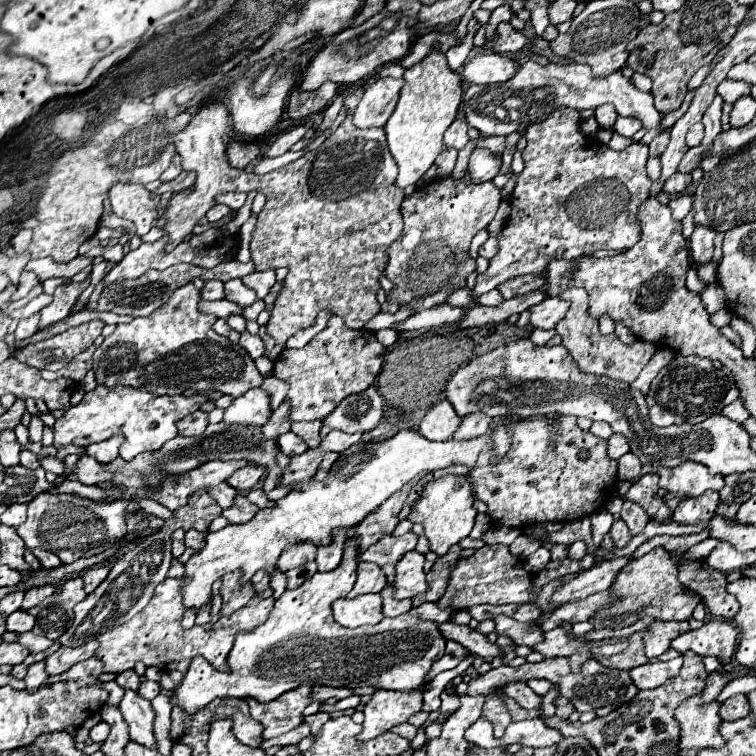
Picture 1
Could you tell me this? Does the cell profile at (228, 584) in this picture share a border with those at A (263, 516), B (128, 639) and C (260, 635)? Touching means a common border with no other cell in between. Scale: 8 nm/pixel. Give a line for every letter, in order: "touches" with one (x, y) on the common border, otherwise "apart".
A: touches (240, 575)
B: touches (239, 607)
C: apart

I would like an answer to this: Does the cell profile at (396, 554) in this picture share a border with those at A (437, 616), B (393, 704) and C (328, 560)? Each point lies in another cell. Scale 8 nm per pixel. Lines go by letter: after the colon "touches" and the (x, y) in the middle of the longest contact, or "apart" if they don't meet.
A: apart
B: apart
C: apart

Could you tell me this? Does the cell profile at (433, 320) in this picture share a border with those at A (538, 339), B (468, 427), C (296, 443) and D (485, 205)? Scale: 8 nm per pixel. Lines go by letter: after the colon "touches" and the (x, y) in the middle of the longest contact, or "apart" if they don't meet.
A: apart
B: apart
C: apart
D: touches (428, 308)

